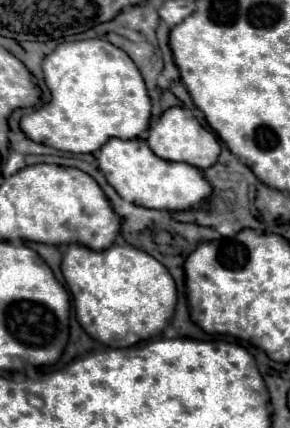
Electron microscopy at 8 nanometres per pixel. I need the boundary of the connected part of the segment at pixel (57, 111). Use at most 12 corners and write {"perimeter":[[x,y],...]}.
{"perimeter":[[102,39],[60,43],[28,139],[96,153],[136,139],[150,97]]}

